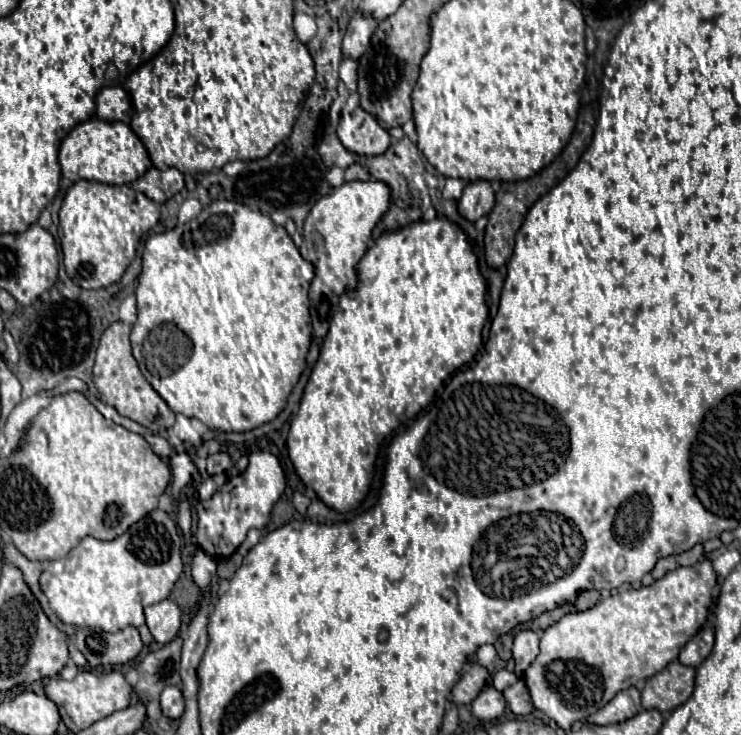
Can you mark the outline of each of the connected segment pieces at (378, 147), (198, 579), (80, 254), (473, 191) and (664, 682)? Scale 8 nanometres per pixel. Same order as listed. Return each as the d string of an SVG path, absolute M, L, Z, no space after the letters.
M361 107L351 113L341 113L337 135L349 151L359 155L381 155L381 151L387 151L391 145L389 131Z
M197 549L195 557L193 557L193 579L195 583L203 589L203 593L209 591L209 583L211 577L217 571L217 563L213 559L209 559L209 555L205 555L201 549Z
M77 181L65 195L59 211L59 239L65 271L83 289L101 289L117 283L135 259L141 237L159 221L157 205L127 185Z
M473 181L465 187L461 199L457 201L457 209L467 221L475 223L483 215L489 215L493 203L495 203L495 195L489 181Z
M679 661L669 663L663 671L649 677L643 691L641 701L645 709L657 709L661 713L669 713L689 695L693 693L693 681L695 681L695 669L685 667Z

